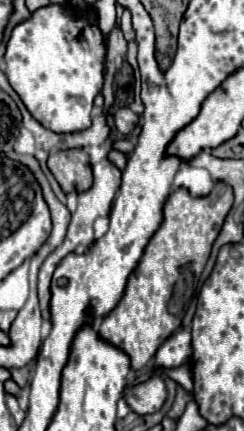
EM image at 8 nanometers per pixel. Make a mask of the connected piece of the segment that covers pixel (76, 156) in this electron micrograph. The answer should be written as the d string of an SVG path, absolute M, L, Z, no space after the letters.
M61 150L49 156L47 166L61 184L63 192L77 190L77 172L87 164L83 150Z

